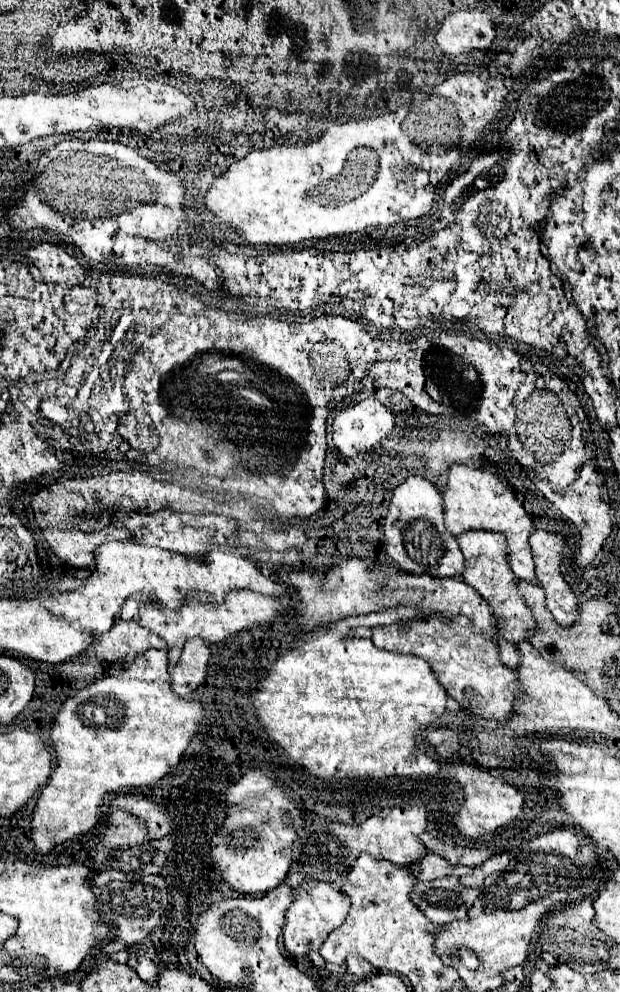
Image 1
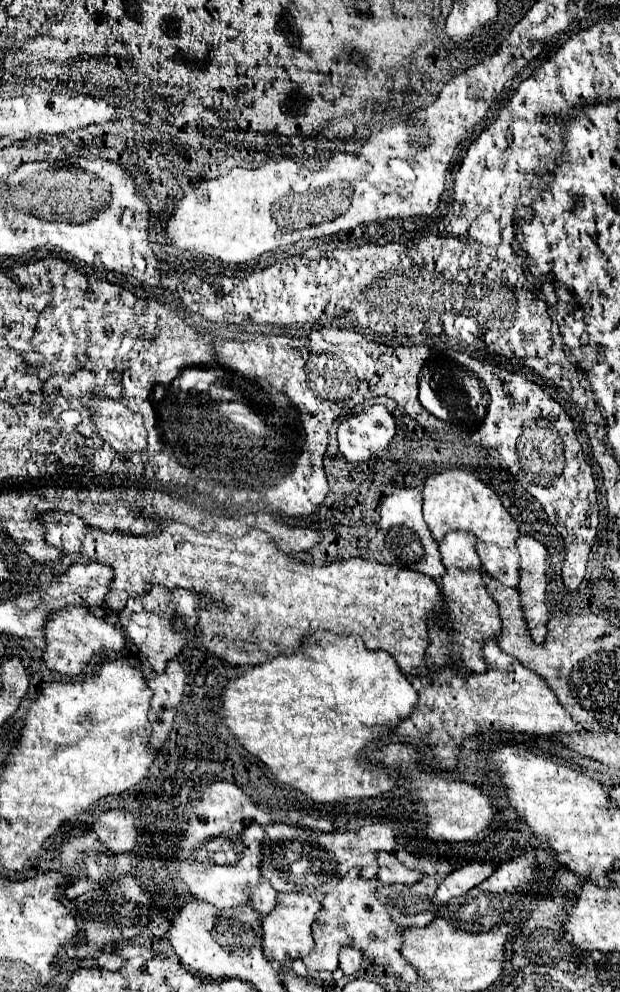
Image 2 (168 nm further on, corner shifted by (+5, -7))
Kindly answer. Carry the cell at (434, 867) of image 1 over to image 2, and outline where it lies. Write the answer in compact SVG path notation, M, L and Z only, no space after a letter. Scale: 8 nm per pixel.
M379 852L379 880L383 884L403 884L403 886L411 886L415 884L423 874L417 870L407 868L403 862L399 862L395 858L395 854L389 852Z

